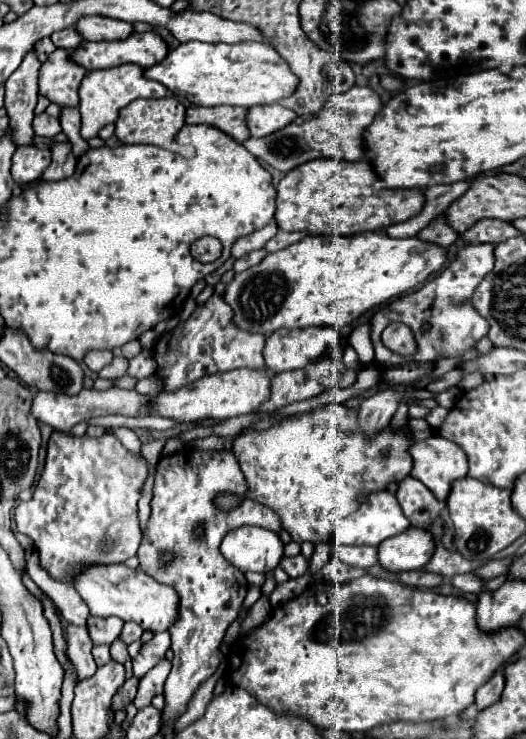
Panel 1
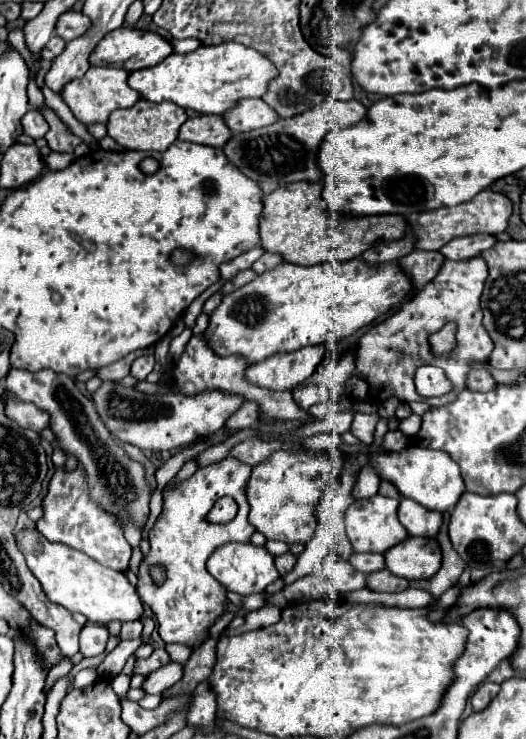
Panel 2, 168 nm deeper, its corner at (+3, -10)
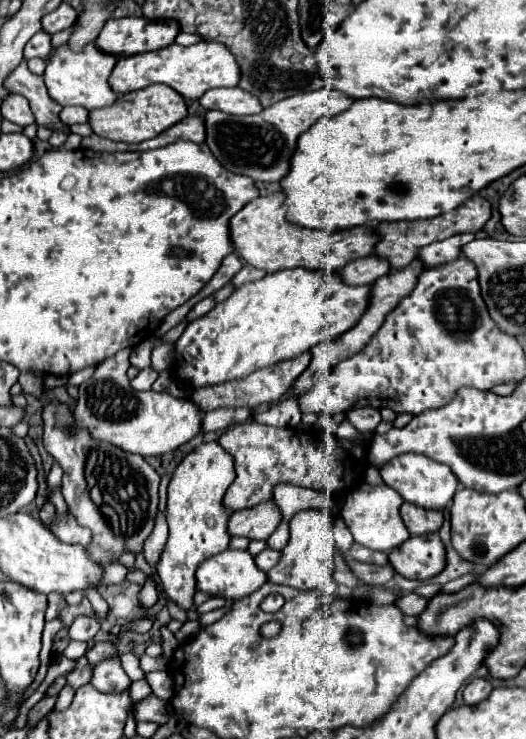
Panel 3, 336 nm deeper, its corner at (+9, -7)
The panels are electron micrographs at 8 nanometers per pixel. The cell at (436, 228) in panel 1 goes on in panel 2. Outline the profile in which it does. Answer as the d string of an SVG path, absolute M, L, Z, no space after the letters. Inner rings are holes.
M416 249L404 259L400 259L400 267L408 273L414 283L414 289L420 291L426 283L430 283L444 263L444 255L440 251L422 251Z

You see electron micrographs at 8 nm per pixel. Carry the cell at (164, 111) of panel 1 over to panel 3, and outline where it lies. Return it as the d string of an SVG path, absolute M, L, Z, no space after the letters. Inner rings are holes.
M154 84L142 90L120 94L112 106L90 110L88 124L94 134L114 140L114 142L144 142L144 140L158 136L160 132L174 126L186 116L188 116L186 98L180 96L176 90L168 88L166 84Z

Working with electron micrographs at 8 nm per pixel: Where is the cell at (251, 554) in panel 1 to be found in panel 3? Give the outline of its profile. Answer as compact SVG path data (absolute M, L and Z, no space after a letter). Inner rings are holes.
M224 550L204 562L196 568L196 584L198 592L208 594L210 598L226 598L226 600L238 600L242 596L248 596L250 592L258 590L266 582L266 574L258 570L254 564L254 558L248 554L248 550Z

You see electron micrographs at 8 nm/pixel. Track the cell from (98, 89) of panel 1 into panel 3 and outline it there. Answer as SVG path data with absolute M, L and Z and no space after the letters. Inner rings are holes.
M94 42L86 44L80 52L74 52L68 44L58 46L44 70L44 82L50 92L50 96L60 104L60 106L84 106L86 110L94 108L104 108L114 104L116 94L108 86L108 76L116 64L116 58L112 54L106 54L96 48Z

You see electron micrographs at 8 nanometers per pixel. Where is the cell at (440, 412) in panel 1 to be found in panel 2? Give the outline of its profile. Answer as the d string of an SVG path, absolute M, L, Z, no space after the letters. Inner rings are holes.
M410 415L408 419L402 419L400 431L404 431L410 437L416 437L418 431L420 431L420 425L422 425L422 417L420 415Z

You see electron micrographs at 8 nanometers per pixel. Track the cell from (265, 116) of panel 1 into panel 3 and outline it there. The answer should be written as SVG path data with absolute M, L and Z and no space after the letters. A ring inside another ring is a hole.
M212 88L200 98L200 104L206 110L222 110L226 114L244 116L244 114L258 114L262 110L260 100L242 90L242 88Z

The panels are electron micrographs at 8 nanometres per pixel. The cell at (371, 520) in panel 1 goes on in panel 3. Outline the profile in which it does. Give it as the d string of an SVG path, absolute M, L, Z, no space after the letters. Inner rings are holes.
M360 484L348 498L342 508L342 518L348 526L348 530L354 536L354 542L370 548L370 550L380 550L380 552L390 552L398 548L402 542L410 538L408 528L402 522L400 516L400 506L404 504L402 496L398 496L396 490L392 490L386 484L380 486L370 486L370 484Z

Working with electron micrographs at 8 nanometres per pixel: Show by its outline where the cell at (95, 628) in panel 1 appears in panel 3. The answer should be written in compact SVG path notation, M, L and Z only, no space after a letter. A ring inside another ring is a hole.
M76 616L72 626L68 628L68 636L72 640L90 642L100 630L100 620L96 616Z

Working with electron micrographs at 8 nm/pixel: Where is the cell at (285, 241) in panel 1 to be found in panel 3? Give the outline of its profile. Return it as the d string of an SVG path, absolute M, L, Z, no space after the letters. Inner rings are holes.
M244 266L232 280L230 280L230 284L234 286L234 288L240 288L242 284L246 284L246 282L254 282L254 280L260 280L260 278L264 278L266 274L262 272L262 270L256 270L256 268L250 268L250 266Z

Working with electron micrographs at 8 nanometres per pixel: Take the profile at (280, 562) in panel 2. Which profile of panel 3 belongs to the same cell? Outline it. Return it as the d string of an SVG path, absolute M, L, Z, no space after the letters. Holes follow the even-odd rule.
M266 548L266 550L262 550L262 552L254 558L254 562L256 562L256 566L258 566L262 572L268 572L270 568L274 568L274 564L278 564L278 556L280 556L278 550Z

